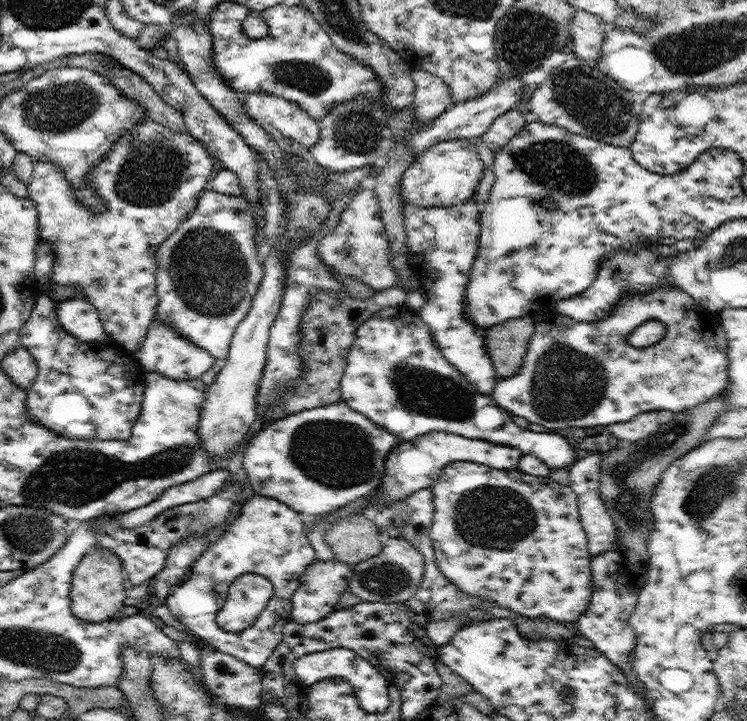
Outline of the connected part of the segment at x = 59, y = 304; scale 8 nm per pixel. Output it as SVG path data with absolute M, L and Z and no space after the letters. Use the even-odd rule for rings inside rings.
M76 295L69 299L56 301L56 317L61 327L75 336L80 342L106 342L110 339L97 309L84 296Z

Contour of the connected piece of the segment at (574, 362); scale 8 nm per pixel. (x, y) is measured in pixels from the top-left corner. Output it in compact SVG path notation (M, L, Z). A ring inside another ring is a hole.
M670 285L668 288L658 287L645 293L634 294L630 291L615 305L614 310L610 312L610 316L606 316L606 318L602 318L598 322L580 322L551 312L542 323L536 323L535 331L528 341L528 350L524 355L519 373L508 378L499 379L492 391L491 397L496 401L496 404L512 415L526 418L532 424L540 424L540 426L556 431L560 428L608 426L617 422L628 422L637 414L650 411L669 410L670 412L678 413L681 410L694 408L702 402L708 402L716 398L717 394L720 394L727 388L729 383L729 360L727 354L723 353L715 343L716 317L713 312L708 311L704 306L696 302L693 296L686 293L683 288ZM648 321L658 321L665 327L664 338L650 347L638 348L632 346L629 343L629 335L637 326Z

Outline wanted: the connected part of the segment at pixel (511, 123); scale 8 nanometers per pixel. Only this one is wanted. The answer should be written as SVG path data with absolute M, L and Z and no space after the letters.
M506 111L504 114L496 117L496 120L488 127L488 130L482 135L485 145L492 152L496 152L501 146L506 146L512 137L528 122L524 118L525 112Z

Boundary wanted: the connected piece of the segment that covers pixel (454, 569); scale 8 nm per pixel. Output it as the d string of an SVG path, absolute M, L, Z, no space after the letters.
M452 461L442 469L442 474L431 486L433 494L434 516L429 530L433 540L433 549L436 566L444 573L450 582L458 589L472 597L488 598L493 600L504 611L506 608L533 619L548 616L560 623L573 628L580 615L588 608L592 596L591 554L587 549L587 536L579 517L579 508L576 494L570 485L562 485L549 475L534 476L521 471L518 467L500 470L470 461Z

